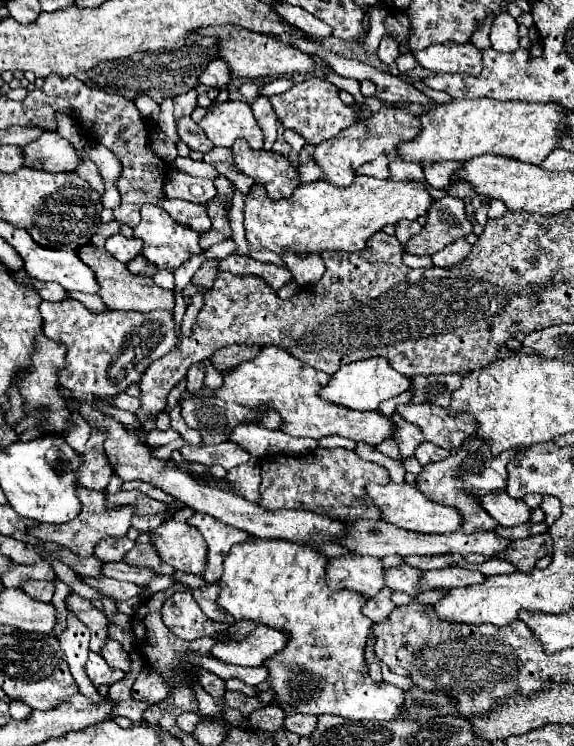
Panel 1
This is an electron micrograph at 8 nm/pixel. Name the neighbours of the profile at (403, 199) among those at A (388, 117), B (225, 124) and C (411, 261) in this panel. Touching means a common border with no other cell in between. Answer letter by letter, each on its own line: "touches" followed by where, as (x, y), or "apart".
A: touches (336, 185)
B: apart
C: apart

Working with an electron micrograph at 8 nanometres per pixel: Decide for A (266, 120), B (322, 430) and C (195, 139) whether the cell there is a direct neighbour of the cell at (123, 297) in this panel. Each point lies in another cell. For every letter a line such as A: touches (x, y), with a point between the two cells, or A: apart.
A: apart
B: apart
C: apart

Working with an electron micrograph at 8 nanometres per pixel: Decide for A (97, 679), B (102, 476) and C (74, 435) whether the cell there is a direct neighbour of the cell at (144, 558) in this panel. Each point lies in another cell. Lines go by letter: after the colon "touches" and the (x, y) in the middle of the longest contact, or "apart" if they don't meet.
A: apart
B: apart
C: apart

